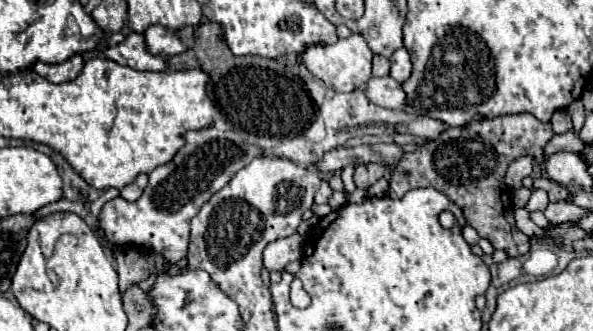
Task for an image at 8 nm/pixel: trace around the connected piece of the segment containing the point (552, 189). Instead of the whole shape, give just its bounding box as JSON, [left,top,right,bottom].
[534,178,570,202]

